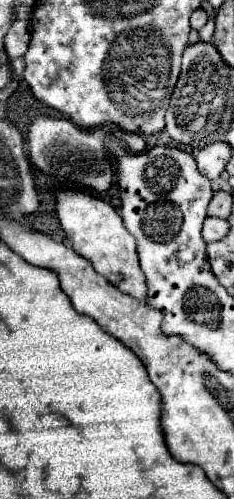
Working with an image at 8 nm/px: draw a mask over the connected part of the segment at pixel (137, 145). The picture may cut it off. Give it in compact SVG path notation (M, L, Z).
M37 117L29 127L29 155L31 163L65 185L83 185L81 189L105 191L109 189L115 173L111 171L109 153L105 149L105 135L113 133L131 153L141 153L145 149L145 141L141 135L119 131L115 125L97 127L97 129L79 129L69 119L51 119L51 117Z

